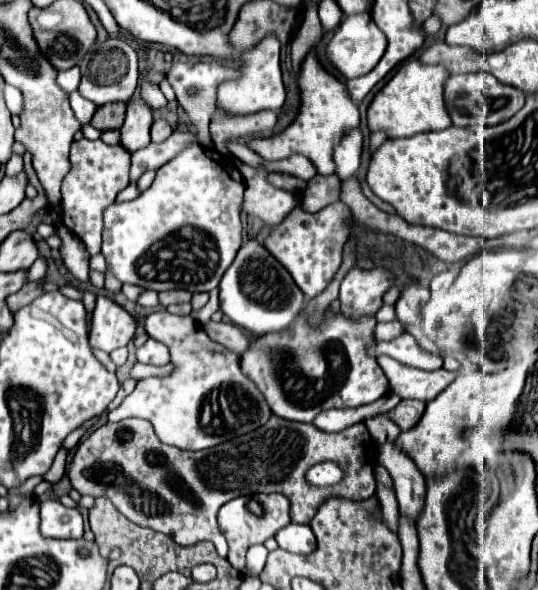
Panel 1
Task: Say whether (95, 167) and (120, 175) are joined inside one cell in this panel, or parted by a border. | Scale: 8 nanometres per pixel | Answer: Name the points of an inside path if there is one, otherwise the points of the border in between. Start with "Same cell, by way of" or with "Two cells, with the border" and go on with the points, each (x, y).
Same cell, by way of (102, 176), (121, 172)

